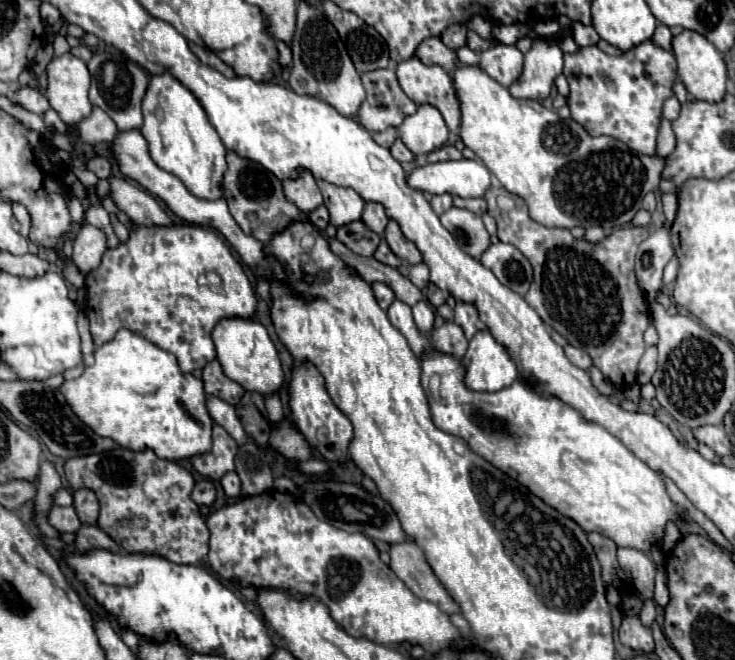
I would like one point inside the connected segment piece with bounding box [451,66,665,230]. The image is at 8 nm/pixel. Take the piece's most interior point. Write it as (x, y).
(535, 154)

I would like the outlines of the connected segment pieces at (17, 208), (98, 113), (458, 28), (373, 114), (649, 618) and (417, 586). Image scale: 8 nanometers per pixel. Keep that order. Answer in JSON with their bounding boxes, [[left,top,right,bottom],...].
[[12,204,31,236],[77,106,119,144],[441,24,467,50],[357,68,417,132],[639,598,657,624],[391,542,459,614]]

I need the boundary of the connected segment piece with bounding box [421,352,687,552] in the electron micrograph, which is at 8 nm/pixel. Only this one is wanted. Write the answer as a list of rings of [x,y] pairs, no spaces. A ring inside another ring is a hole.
[[[433,352],[421,362],[421,368],[421,382],[437,428],[461,436],[475,454],[483,456],[495,468],[501,468],[507,476],[513,476],[519,484],[525,484],[525,488],[563,516],[573,518],[585,532],[599,532],[611,538],[617,546],[651,552],[663,540],[667,522],[685,520],[687,512],[669,498],[665,482],[655,470],[633,456],[633,452],[629,452],[605,428],[583,420],[577,410],[563,404],[559,398],[543,398],[535,394],[533,386],[525,380],[517,380],[499,392],[473,392],[463,384],[465,372],[461,362],[447,354]]]

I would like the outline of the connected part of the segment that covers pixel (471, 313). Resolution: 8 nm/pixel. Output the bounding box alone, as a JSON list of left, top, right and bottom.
[455,302,487,340]

